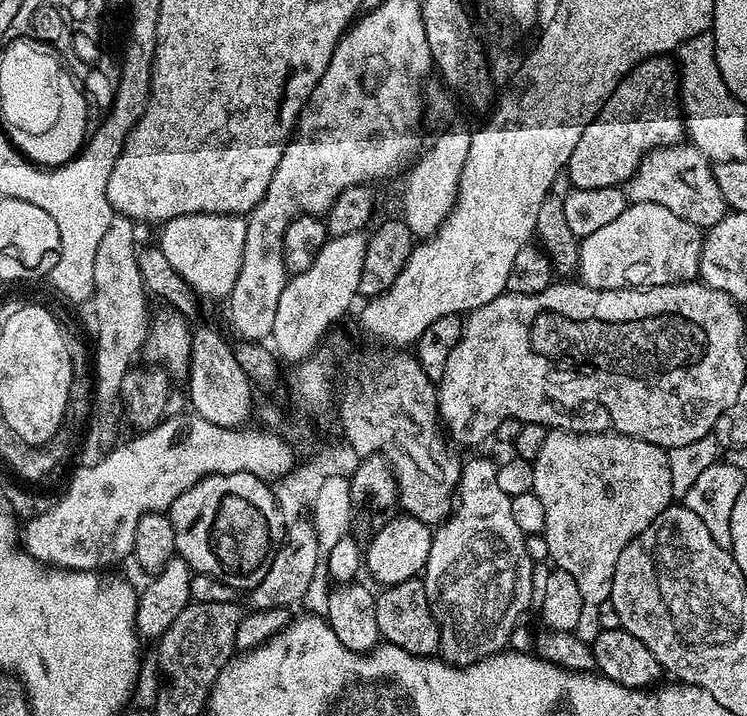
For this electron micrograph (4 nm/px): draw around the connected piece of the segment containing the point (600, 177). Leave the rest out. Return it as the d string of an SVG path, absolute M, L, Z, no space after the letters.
M667 55L651 56L632 67L618 82L594 122L582 130L582 138L578 138L566 169L566 180L568 176L572 188L624 186L652 148L679 144L685 139L678 68L668 59Z

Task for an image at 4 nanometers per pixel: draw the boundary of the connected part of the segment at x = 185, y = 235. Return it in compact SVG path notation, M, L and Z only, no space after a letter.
M230 214L179 215L161 225L158 247L173 266L177 277L198 294L212 298L226 298L238 280L246 242L247 219Z

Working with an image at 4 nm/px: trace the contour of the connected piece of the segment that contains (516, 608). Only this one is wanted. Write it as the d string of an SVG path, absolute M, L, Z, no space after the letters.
M476 456L472 461L465 463L460 470L460 481L456 487L454 497L454 507L447 520L433 531L432 545L430 546L429 559L424 564L422 579L426 598L430 602L432 617L436 619L436 626L440 629L438 641L439 655L449 664L457 666L467 666L478 664L484 657L492 656L505 647L504 635L515 626L520 620L520 615L532 604L532 556L528 553L528 544L524 541L524 532L520 529L520 524L516 521L516 512L512 509L513 497L506 494L506 490L501 490L498 486L498 464L497 461L487 460L484 456Z

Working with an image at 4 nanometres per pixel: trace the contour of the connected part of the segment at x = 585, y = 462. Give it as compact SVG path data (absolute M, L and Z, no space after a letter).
M549 431L546 442L542 442L542 451L538 453L538 458L532 461L534 470L534 486L532 492L536 500L540 503L540 508L544 511L544 544L548 547L548 552L552 555L552 564L557 568L566 570L574 576L574 581L578 588L584 588L584 596L596 604L600 600L603 605L607 605L612 598L612 584L614 583L614 570L618 566L618 554L630 543L630 541L642 534L662 510L666 510L672 503L672 464L668 461L669 453L665 449L659 448L657 444L648 444L644 440L639 440L634 436L624 436L617 431L608 432L588 432L583 436L580 432L555 432Z

